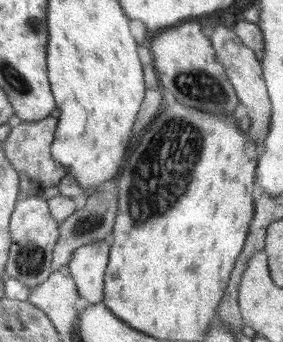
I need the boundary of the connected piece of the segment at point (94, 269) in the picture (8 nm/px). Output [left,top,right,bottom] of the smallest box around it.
[67,237,111,304]

